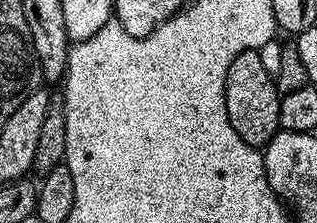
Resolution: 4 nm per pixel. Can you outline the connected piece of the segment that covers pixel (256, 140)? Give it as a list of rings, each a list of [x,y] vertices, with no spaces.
[[[245,50],[228,64],[226,77],[226,107],[228,120],[232,120],[232,128],[236,128],[240,140],[249,146],[265,148],[272,136],[280,129],[280,95],[274,76],[264,69],[258,51]]]

